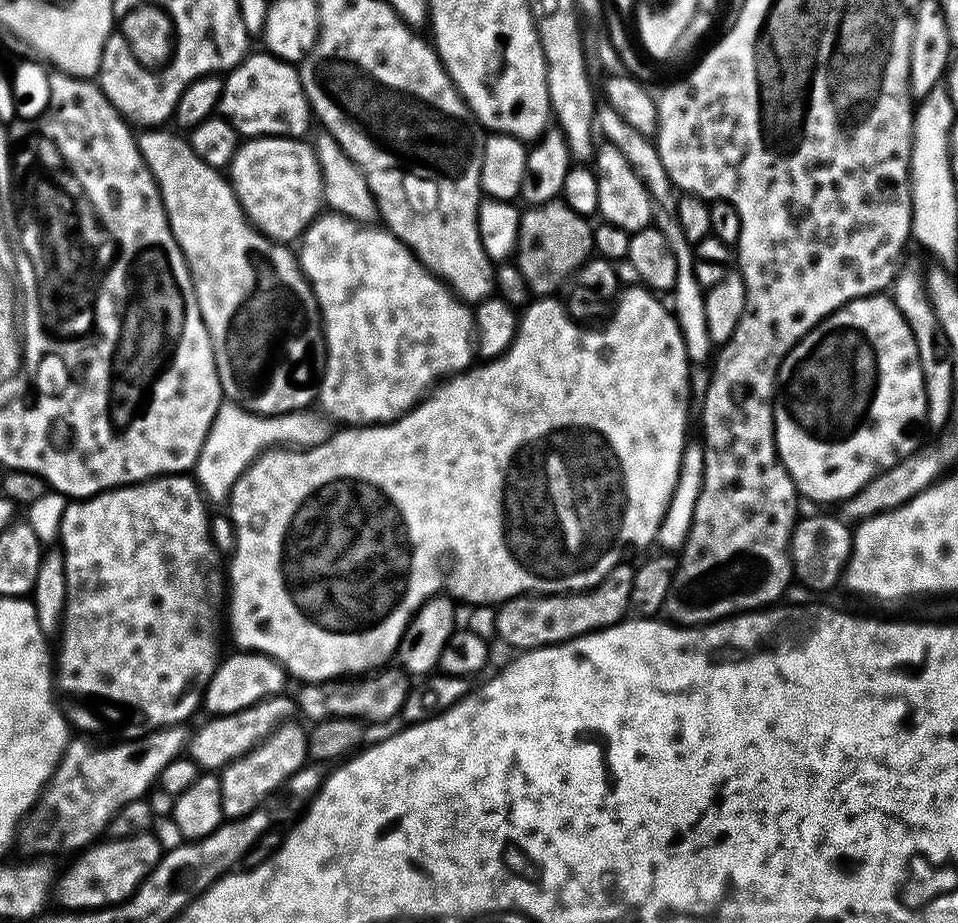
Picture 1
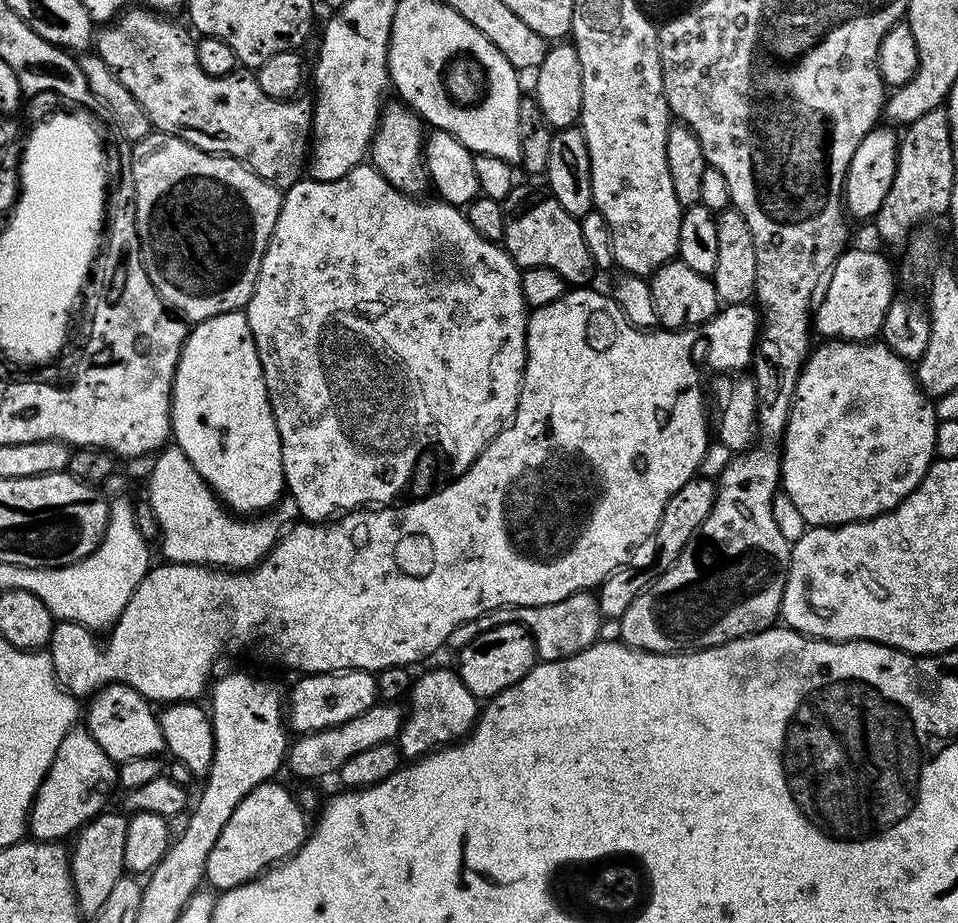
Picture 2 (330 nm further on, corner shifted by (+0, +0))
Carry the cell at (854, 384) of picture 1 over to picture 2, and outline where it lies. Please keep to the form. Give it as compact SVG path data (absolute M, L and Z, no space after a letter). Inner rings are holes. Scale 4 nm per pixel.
M829 339L820 349L813 351L800 369L800 377L796 383L796 392L792 396L792 407L788 413L788 425L784 428L782 441L782 459L780 475L782 477L782 491L794 502L805 525L814 528L836 528L840 524L853 524L859 520L869 520L881 516L883 512L890 512L897 508L908 495L922 482L928 473L929 466L934 462L936 447L934 434L937 426L936 409L929 399L919 380L916 379L909 361L898 354L894 354L883 342L857 342L855 340Z

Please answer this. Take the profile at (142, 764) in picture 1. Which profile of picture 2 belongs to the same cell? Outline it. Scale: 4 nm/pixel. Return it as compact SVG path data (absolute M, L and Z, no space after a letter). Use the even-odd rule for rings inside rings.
M350 668L342 672L314 672L299 678L301 680L286 692L286 724L296 734L317 732L330 726L338 726L342 722L350 722L350 718L366 714L366 710L370 710L370 706L378 702L376 676L365 668Z

